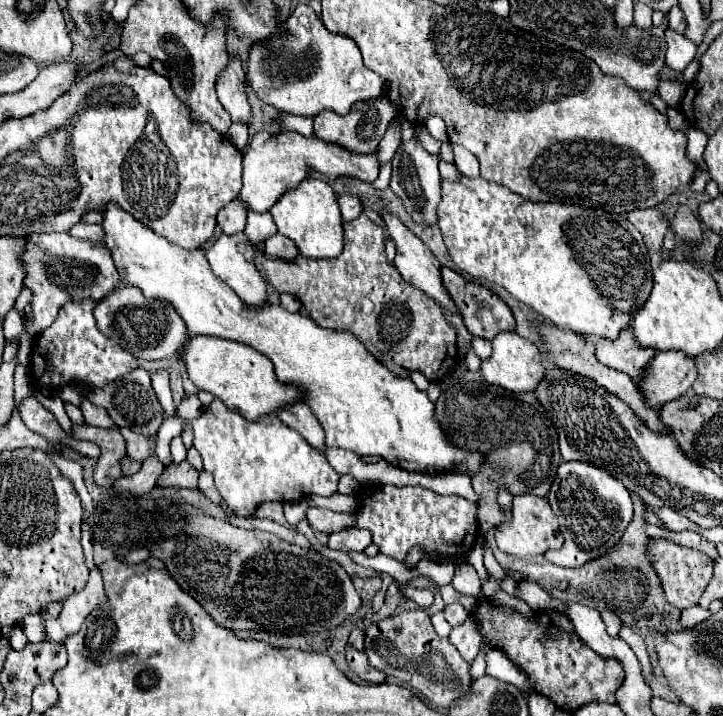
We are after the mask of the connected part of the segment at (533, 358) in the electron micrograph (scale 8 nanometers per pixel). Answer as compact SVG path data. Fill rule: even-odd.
M502 332L492 340L492 354L490 358L482 360L480 372L488 384L494 384L512 392L530 392L542 380L544 364L542 364L542 356L536 344L518 336L516 332Z

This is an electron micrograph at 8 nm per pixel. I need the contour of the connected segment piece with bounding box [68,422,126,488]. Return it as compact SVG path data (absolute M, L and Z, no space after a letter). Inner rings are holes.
M72 424L68 438L88 440L100 448L100 456L94 460L92 480L98 488L110 488L122 478L122 458L126 456L126 444L118 428L96 428L90 424Z

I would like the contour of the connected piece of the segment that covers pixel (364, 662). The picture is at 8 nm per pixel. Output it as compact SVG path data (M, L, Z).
M346 648L346 660L348 660L348 666L352 672L356 672L364 682L370 682L370 684L382 684L386 682L386 674L372 668L368 664L368 658L364 652L358 652L356 648Z

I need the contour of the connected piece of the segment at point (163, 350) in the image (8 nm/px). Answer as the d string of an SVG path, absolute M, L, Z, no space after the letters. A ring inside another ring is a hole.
M120 284L114 292L110 292L106 300L100 300L96 304L94 318L98 322L98 330L104 336L116 340L130 354L138 356L138 360L162 360L174 356L190 336L186 324L170 304L162 304L158 300L152 300L150 304L138 288L124 286L124 284Z

